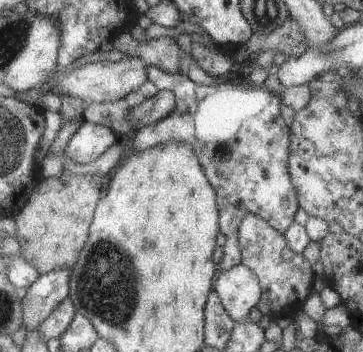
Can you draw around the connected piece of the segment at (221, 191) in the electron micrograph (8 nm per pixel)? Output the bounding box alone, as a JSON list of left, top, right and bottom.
[131,64,298,270]

